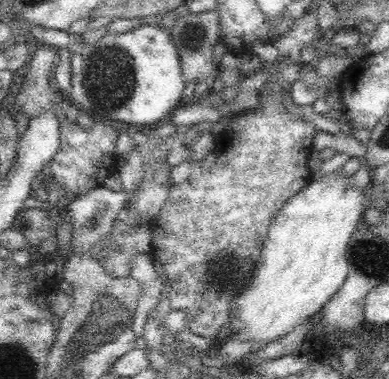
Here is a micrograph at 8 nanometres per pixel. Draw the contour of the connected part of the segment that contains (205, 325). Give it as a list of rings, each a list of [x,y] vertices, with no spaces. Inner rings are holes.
[[[268,80],[259,92],[257,108],[237,112],[237,118],[215,137],[211,152],[204,159],[192,162],[188,179],[171,185],[160,214],[149,222],[153,233],[150,255],[165,268],[171,310],[185,312],[189,317],[188,330],[199,337],[217,335],[230,325],[231,304],[249,285],[271,220],[313,177],[307,162],[317,129],[287,112],[282,99],[284,92],[282,81]]]

